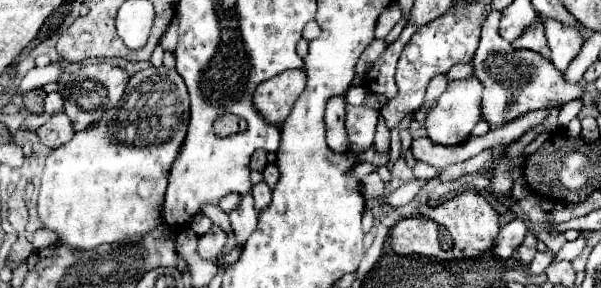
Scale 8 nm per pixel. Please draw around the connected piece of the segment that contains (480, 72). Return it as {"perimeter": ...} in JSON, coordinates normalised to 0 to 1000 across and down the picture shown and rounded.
{"perimeter":[[[809,76],[802,97],[799,160],[785,208],[789,264],[802,285],[802,417],[815,438],[832,438],[839,424],[852,424],[875,389],[905,382],[905,375],[932,375],[942,354],[972,333],[968,292],[948,292],[938,278],[938,257],[922,236],[922,222],[895,194],[895,181],[859,174],[849,146],[829,125],[829,83]]]}

